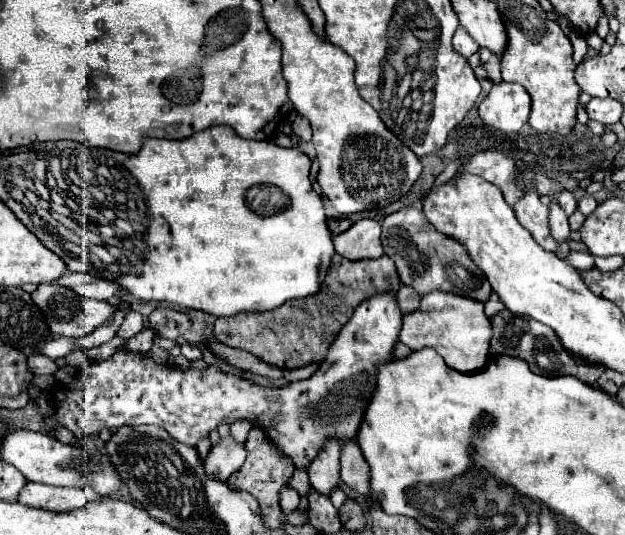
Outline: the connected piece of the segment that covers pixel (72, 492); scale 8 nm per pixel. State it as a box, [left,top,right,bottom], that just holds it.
[18,483,100,513]

